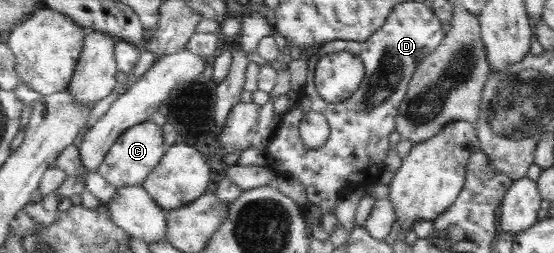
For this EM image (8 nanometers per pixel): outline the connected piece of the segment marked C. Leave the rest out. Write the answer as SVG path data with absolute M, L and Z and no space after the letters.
M147 120L130 127L121 135L109 153L106 153L105 161L100 165L98 172L117 188L143 186L150 173L160 164L168 148L164 128L161 129L159 125Z

